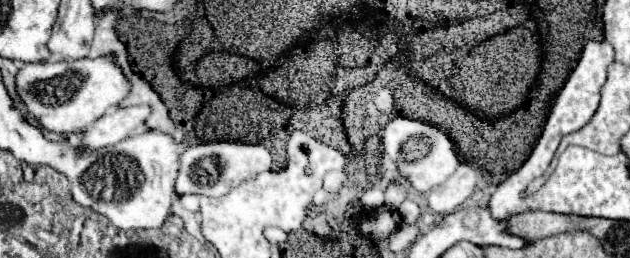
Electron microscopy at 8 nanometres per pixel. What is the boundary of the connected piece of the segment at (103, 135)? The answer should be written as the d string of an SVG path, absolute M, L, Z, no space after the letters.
M114 107L108 109L98 121L94 121L86 131L82 141L78 143L78 151L96 151L108 145L116 145L118 141L138 133L142 129L142 121L150 115L150 107Z

